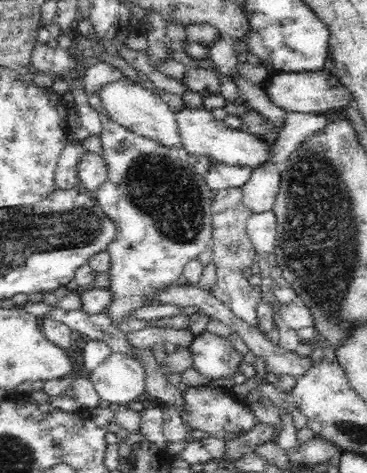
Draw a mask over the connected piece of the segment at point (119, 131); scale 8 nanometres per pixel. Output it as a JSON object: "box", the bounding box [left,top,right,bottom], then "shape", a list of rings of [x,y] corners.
{"box":[93,119,212,325],"shape":[[[114,119],[102,124],[104,132],[99,134],[102,146],[102,156],[106,159],[107,178],[100,186],[100,190],[93,193],[98,205],[104,209],[108,217],[112,217],[117,226],[116,240],[110,244],[112,270],[108,272],[110,285],[113,291],[113,303],[105,311],[115,324],[120,325],[124,320],[131,318],[131,313],[141,307],[154,305],[151,295],[158,288],[176,283],[183,274],[185,264],[197,256],[212,241],[212,190],[207,185],[204,176],[196,173],[194,162],[190,163],[189,152],[168,148],[138,136],[132,130],[118,124]]]}

